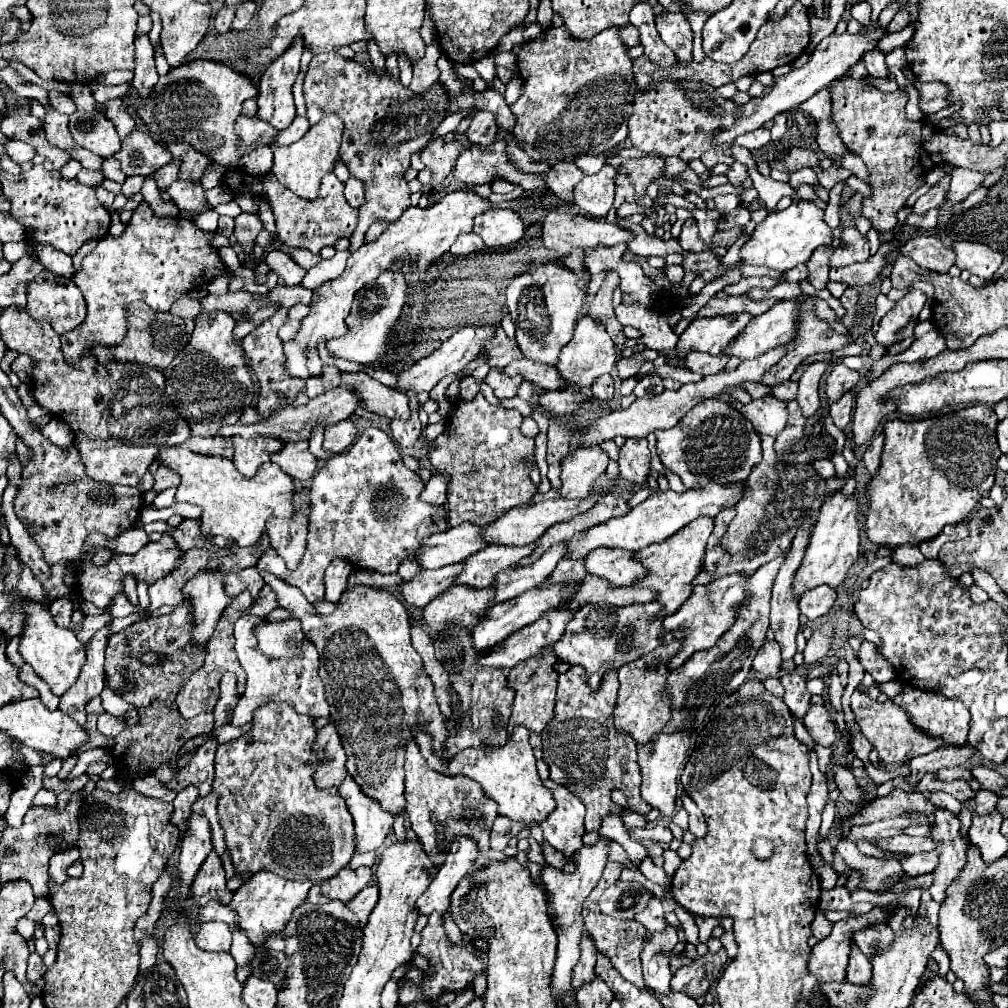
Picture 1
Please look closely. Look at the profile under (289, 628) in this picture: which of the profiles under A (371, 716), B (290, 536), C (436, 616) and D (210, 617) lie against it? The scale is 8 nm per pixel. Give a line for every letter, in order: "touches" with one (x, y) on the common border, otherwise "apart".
A: touches (301, 625)
B: apart
C: apart
D: apart

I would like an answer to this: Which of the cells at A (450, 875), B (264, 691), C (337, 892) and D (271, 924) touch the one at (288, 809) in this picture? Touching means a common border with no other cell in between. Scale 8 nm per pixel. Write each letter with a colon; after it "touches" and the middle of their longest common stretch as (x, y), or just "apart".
A: apart
B: touches (286, 704)
C: touches (330, 877)
D: touches (281, 875)

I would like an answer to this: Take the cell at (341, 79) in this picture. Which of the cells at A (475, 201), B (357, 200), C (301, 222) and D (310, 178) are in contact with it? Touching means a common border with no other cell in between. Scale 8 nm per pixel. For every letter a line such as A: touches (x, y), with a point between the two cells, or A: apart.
A: touches (342, 271)
B: touches (364, 189)
C: touches (356, 224)
D: touches (342, 128)

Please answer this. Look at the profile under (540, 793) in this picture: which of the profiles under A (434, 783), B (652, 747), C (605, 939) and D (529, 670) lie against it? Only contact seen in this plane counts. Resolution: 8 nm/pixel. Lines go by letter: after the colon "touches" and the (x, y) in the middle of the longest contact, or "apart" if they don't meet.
A: touches (456, 774)
B: apart
C: apart
D: touches (523, 725)

